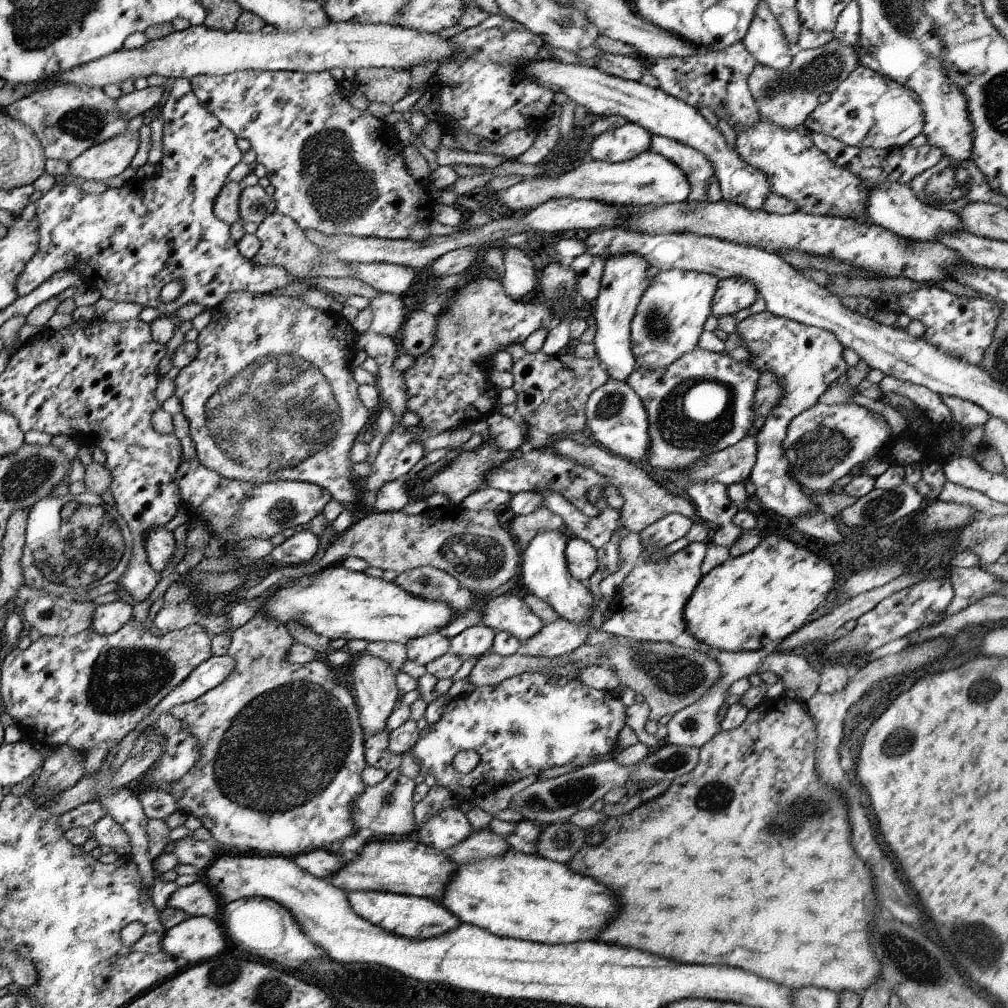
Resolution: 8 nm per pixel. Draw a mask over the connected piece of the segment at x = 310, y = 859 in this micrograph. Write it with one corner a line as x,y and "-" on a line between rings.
311,850
311,852
303,852
291,858
293,864
297,864
303,872
309,872
315,878
327,880
331,878
331,874
335,874
345,862
341,860
341,856
329,854
325,850

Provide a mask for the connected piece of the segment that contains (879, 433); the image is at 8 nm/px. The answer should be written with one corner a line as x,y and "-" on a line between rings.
815,404
797,414
789,426
783,444
787,458
787,474
807,494
825,494
837,490
837,480
845,478
851,468
857,468
887,444
891,430
879,414
873,414
855,404

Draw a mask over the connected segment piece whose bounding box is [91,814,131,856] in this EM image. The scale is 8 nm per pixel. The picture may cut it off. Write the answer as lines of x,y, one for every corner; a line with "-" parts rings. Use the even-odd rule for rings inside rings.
107,814
97,824
91,826
91,838
95,838
99,842
99,846
105,848
105,850
117,850
119,856
127,856
129,854
129,842
131,842
129,836

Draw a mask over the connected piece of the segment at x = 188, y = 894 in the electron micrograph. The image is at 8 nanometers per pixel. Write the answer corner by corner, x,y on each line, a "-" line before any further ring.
199,880
195,884
185,886
185,888
177,888
169,896
167,908
177,908
191,918
207,916
215,922
221,920
221,902
213,894
213,890
205,884
205,880

